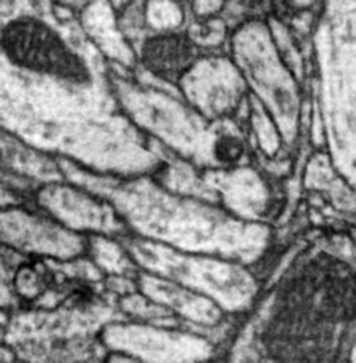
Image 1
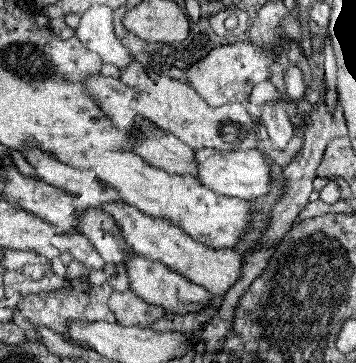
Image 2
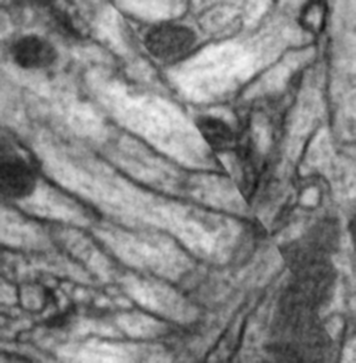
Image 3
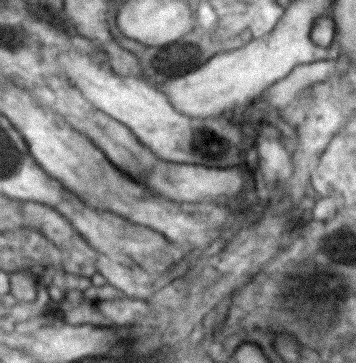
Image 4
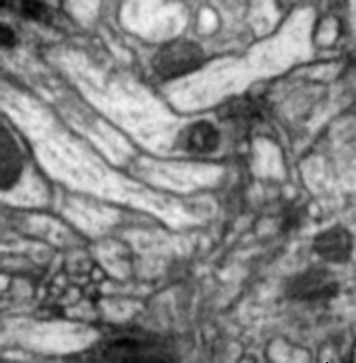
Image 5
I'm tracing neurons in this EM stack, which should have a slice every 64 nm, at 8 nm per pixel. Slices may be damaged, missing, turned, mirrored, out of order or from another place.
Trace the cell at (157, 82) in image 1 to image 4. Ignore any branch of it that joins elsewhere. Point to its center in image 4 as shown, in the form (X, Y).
(124, 62)

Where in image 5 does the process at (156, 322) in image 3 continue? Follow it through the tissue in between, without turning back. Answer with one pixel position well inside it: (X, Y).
(117, 312)

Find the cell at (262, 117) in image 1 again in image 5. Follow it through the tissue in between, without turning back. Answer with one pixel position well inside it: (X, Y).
(265, 162)

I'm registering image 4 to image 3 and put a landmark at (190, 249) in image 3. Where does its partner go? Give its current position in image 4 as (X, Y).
(178, 242)

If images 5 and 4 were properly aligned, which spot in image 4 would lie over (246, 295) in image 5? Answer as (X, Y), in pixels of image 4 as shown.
(249, 285)

